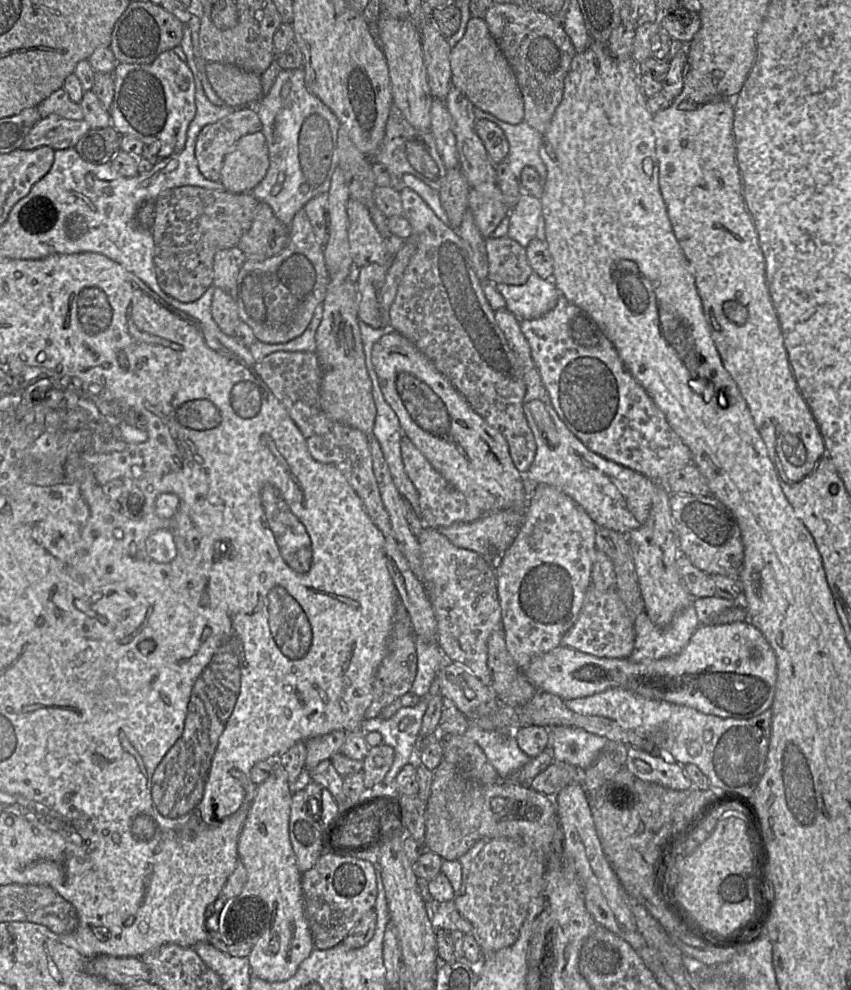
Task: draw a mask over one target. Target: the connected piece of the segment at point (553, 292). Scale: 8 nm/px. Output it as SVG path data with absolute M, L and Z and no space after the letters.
M532 273L522 285L496 285L506 301L505 308L521 321L545 315L561 297L554 282Z

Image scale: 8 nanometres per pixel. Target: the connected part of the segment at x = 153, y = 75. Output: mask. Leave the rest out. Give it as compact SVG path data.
M172 50L160 53L150 64L118 63L114 72L114 98L110 108L111 126L122 136L128 135L146 146L157 143L157 158L164 159L181 152L185 146L187 129L196 114L194 75L186 62Z

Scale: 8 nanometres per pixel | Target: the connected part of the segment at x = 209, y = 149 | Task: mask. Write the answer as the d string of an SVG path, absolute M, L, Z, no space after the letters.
M255 107L235 108L233 113L204 126L195 143L195 157L201 174L212 182L219 181L229 149L241 137L261 130Z

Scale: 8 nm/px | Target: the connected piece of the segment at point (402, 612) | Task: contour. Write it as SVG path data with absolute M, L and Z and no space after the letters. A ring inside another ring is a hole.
M398 600L390 633L388 651L375 673L373 699L365 711L365 720L379 716L383 708L411 691L417 673L416 639L408 613Z

